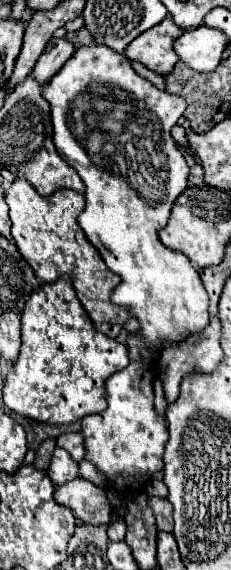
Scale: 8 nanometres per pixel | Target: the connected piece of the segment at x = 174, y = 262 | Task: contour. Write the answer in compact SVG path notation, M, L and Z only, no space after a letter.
M92 45L92 47L78 47L76 53L66 61L66 65L52 77L52 83L48 83L48 87L42 87L42 95L44 99L48 99L50 107L52 107L52 125L54 125L54 143L56 143L56 149L58 153L66 159L66 163L70 167L74 167L78 171L78 175L82 177L84 185L86 185L86 209L78 215L78 223L82 227L82 231L86 233L88 241L100 251L104 263L110 267L110 271L114 271L116 275L120 275L122 283L114 289L110 301L114 305L120 305L124 307L132 317L138 319L140 323L140 329L136 333L132 333L128 337L128 355L130 355L130 365L122 371L116 371L108 381L106 381L106 403L108 407L100 413L94 413L94 415L88 415L82 419L82 437L84 437L84 447L86 447L86 455L84 459L90 461L92 465L96 465L96 469L104 475L104 479L108 481L108 487L110 489L116 489L116 491L128 491L130 489L130 497L136 495L144 483L148 483L156 471L164 469L164 461L162 461L162 455L164 455L164 449L166 449L166 443L170 439L170 433L168 433L168 425L166 425L166 419L160 417L154 409L154 381L158 377L158 357L162 353L162 349L166 345L172 345L172 343L180 343L192 335L198 335L202 333L206 327L208 327L208 295L206 295L206 289L202 287L202 281L200 281L200 275L198 271L192 267L192 263L188 261L188 257L184 257L182 253L174 253L170 251L168 247L162 245L160 237L158 237L158 229L162 229L166 223L168 223L168 217L170 217L170 211L172 211L172 205L174 201L178 199L178 195L186 189L186 181L188 181L188 165L186 165L186 159L182 155L182 151L176 149L174 141L172 141L172 127L176 125L176 121L182 117L182 113L186 111L186 101L180 97L180 95L174 95L174 93L168 93L168 91L162 91L158 87L154 87L148 79L140 77L132 67L130 67L130 61L126 55L116 55L116 51L108 51L108 47L100 47L100 45Z

